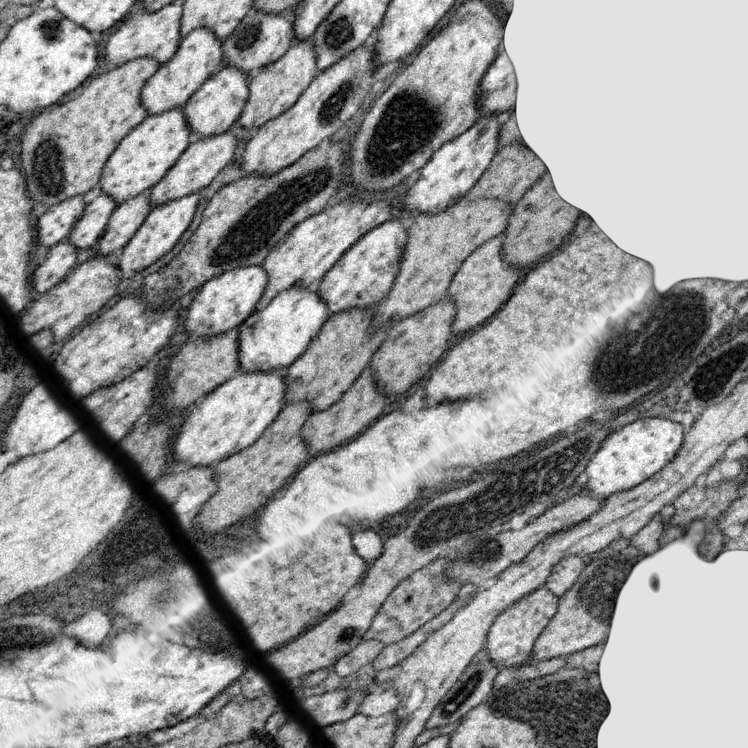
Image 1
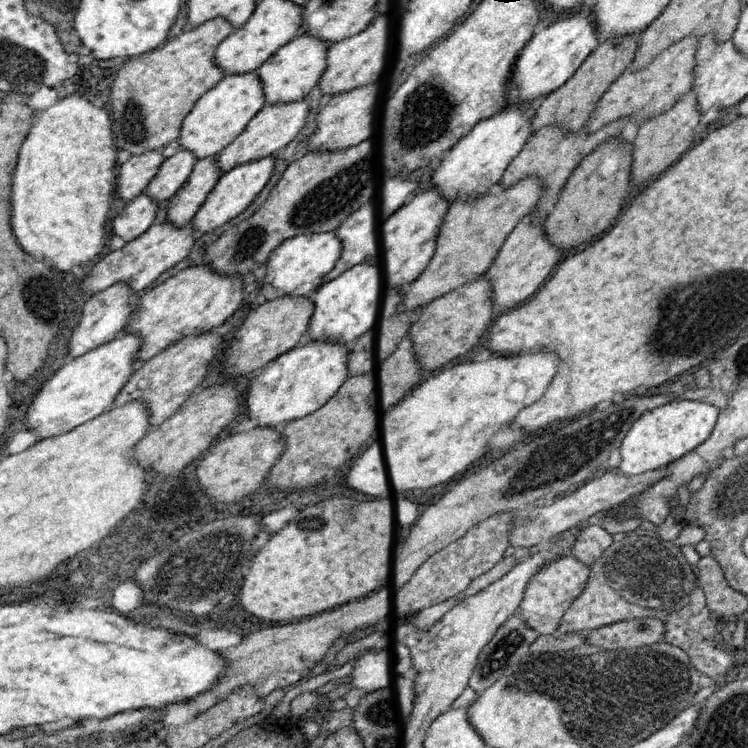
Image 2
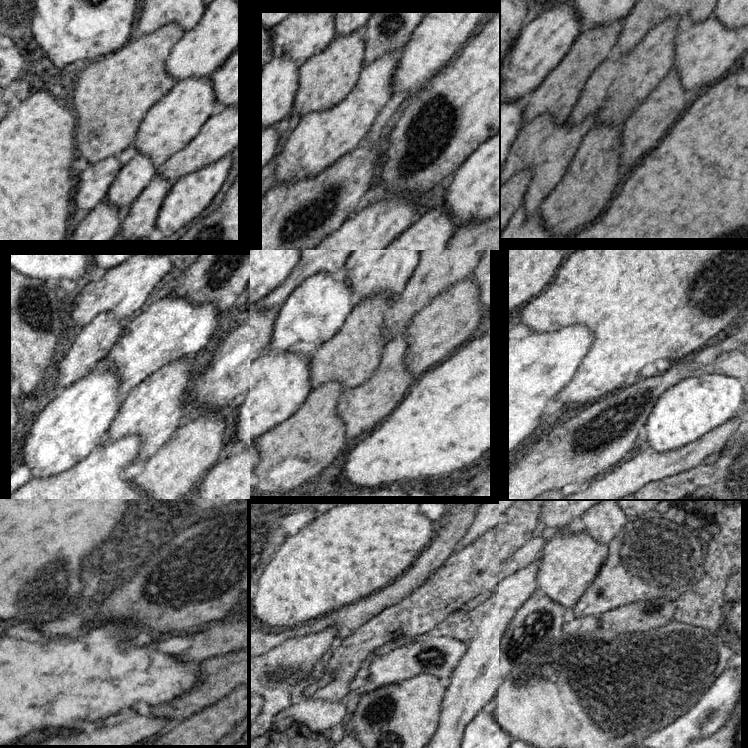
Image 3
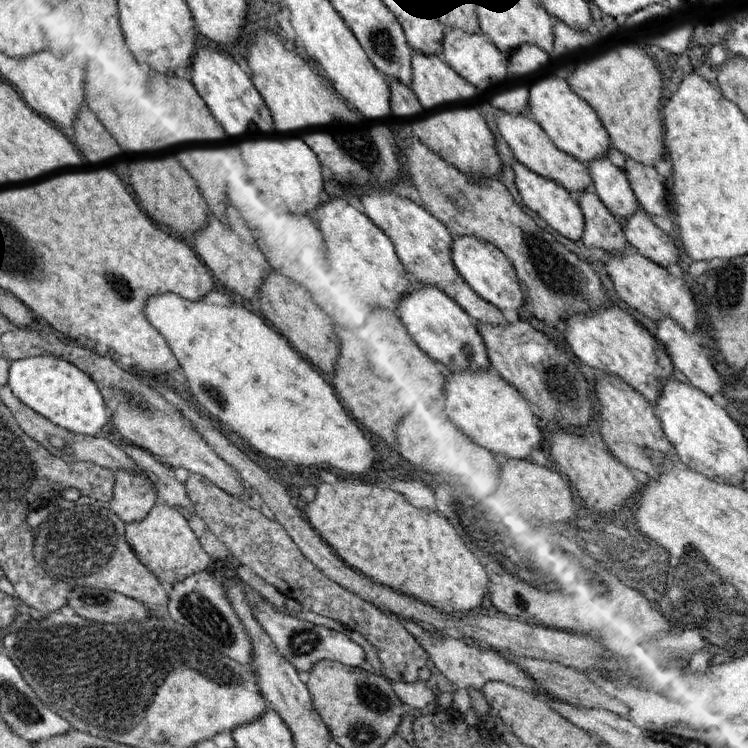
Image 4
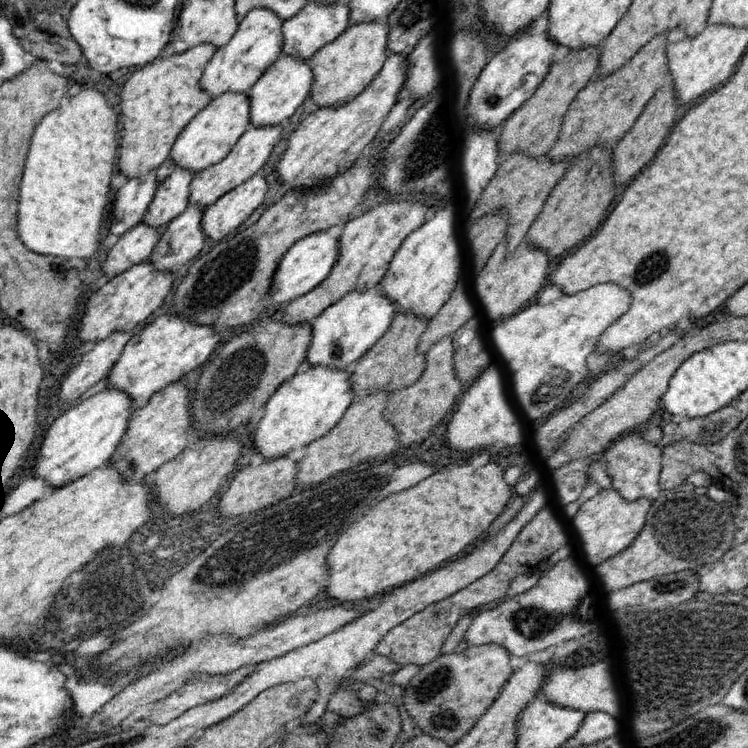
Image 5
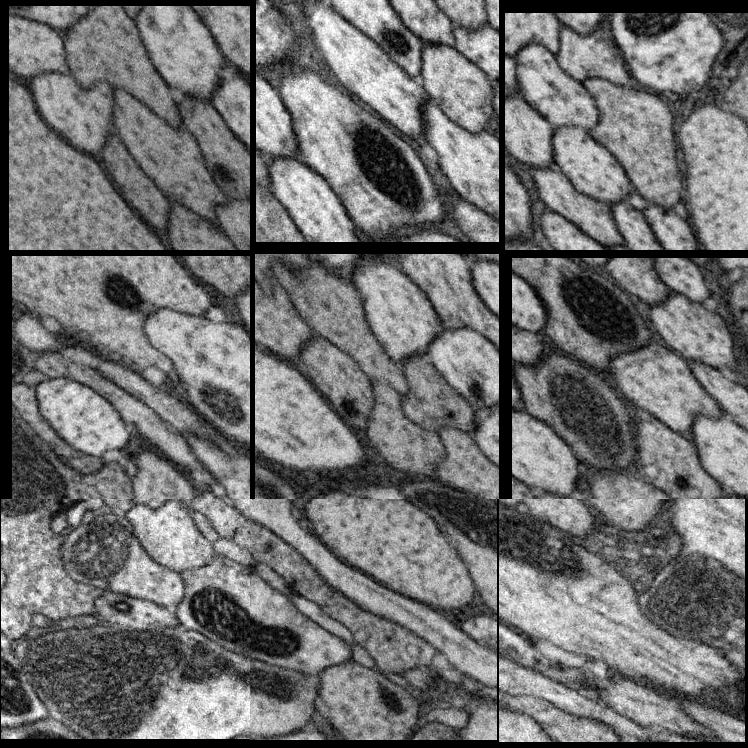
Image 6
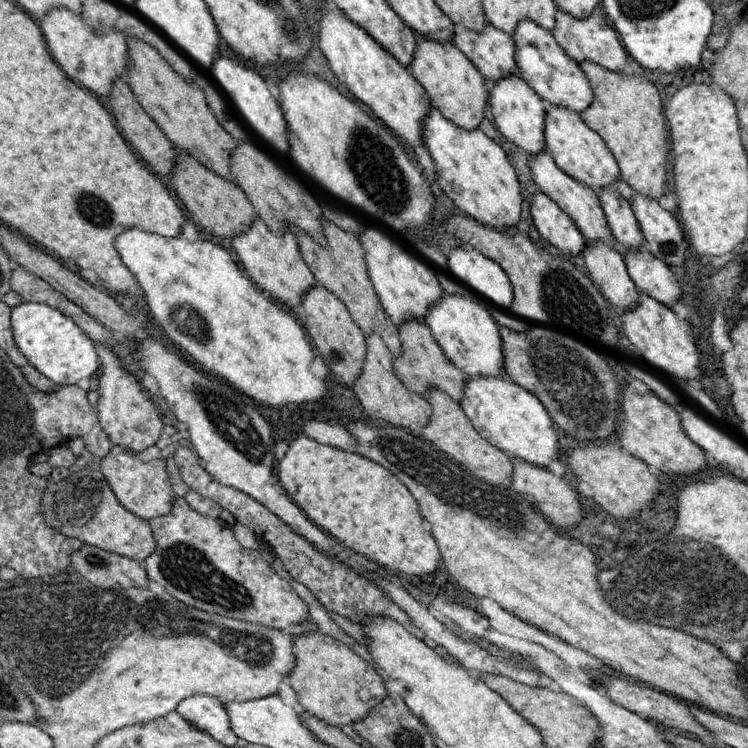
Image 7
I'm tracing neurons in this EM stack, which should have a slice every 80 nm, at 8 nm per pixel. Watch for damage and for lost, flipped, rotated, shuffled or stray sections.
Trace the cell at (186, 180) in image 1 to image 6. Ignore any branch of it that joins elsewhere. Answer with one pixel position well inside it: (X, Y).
(594, 218)

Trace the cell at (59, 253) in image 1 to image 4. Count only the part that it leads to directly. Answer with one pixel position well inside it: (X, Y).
(640, 232)

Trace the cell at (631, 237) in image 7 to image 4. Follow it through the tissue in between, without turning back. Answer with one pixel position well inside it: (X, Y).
(612, 186)

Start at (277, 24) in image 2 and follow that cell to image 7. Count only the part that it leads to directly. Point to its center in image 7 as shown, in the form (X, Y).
(546, 67)

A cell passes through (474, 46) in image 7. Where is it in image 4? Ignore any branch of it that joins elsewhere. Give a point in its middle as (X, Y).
(474, 57)

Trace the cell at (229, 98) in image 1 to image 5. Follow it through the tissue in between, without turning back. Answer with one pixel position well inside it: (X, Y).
(284, 88)

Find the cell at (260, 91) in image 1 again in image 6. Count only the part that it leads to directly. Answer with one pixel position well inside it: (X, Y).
(466, 94)

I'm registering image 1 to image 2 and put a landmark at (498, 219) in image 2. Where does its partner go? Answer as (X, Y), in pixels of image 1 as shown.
(448, 254)

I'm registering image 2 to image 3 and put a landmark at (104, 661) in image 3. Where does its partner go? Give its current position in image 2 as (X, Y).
(94, 653)

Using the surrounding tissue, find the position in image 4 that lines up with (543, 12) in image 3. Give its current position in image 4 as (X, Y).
(212, 38)

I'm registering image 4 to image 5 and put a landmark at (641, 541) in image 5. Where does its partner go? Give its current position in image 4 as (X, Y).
(131, 556)

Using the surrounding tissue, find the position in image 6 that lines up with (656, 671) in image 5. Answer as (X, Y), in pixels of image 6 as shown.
(120, 685)

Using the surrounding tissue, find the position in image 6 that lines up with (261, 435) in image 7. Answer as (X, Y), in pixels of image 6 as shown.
(288, 492)

